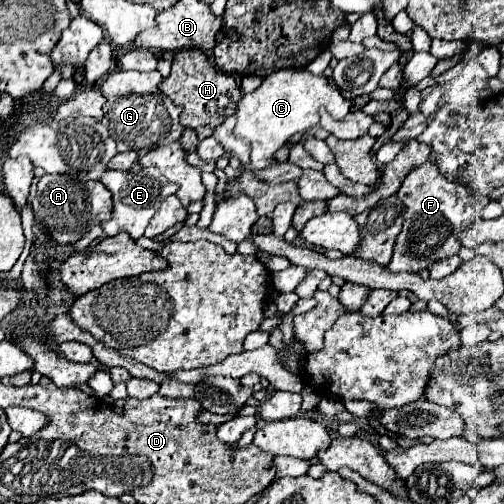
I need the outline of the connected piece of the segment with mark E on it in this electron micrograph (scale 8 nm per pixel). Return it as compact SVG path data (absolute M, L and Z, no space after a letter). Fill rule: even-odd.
M136 163L134 169L124 171L124 173L122 171L108 171L100 181L112 191L112 197L114 197L112 219L102 223L104 233L106 235L116 235L120 231L126 231L126 233L132 235L132 239L140 239L144 235L144 229L148 227L148 221L158 211L160 201L164 197L176 193L176 189L178 189L172 183L168 183L156 167L142 167L140 163Z

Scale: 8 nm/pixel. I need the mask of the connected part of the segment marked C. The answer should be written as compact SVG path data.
M280 69L264 77L262 85L242 95L236 109L234 135L244 137L252 147L250 169L266 169L274 163L276 151L282 149L294 133L304 133L318 123L318 111L326 109L334 119L344 119L350 111L350 101L342 97L338 87L326 83L324 75L312 75L308 71Z

